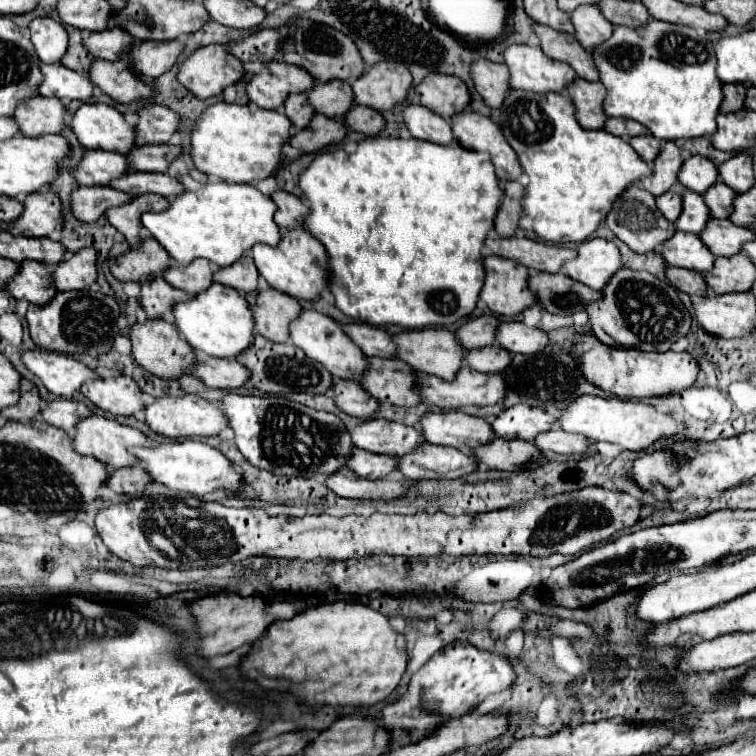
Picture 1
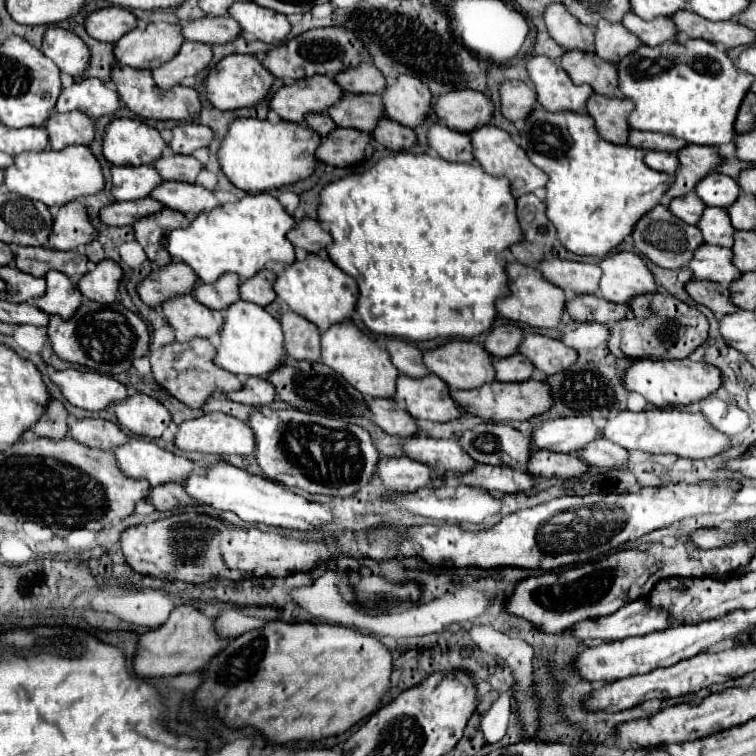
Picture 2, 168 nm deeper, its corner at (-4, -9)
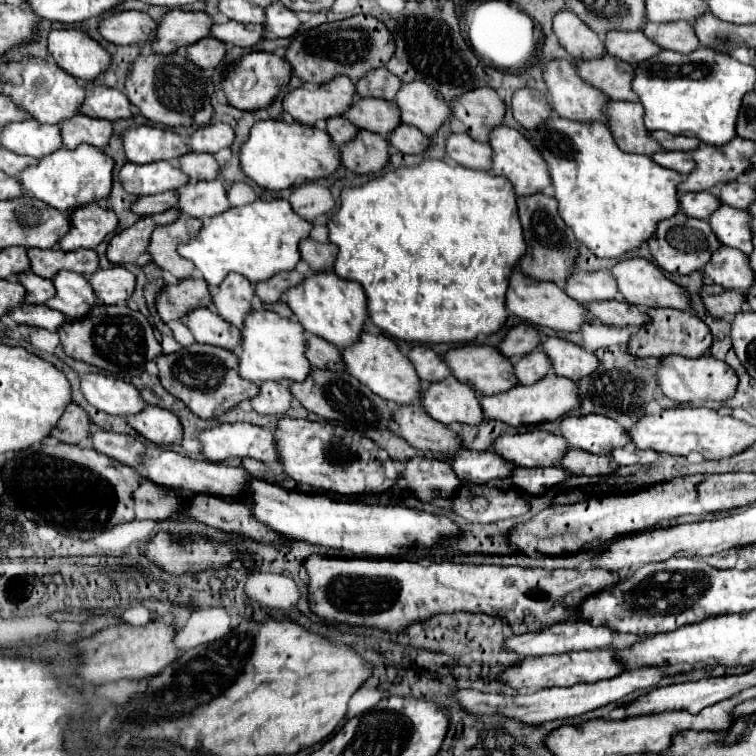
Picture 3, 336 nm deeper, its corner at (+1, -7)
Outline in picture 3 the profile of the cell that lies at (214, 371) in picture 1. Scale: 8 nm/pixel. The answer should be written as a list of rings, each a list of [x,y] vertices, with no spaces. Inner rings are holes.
[[[265,382],[261,384],[261,392],[257,398],[251,400],[251,406],[259,414],[285,414],[291,406],[293,394],[287,384],[283,382]]]

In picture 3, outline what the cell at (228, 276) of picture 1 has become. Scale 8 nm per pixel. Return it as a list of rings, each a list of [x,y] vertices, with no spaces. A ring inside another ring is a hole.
[[[293,270],[293,272],[281,272],[281,274],[269,278],[267,282],[259,282],[255,286],[255,294],[263,302],[279,302],[289,288],[299,286],[303,280],[305,280],[305,276],[301,272],[297,272],[297,270]]]

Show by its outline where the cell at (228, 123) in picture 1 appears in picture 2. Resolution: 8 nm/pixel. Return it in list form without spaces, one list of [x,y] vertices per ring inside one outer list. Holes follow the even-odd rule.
[[[236,118],[218,146],[218,164],[222,174],[244,192],[266,192],[302,178],[308,178],[318,164],[314,150],[320,136],[296,122],[280,120],[276,124],[258,118]]]

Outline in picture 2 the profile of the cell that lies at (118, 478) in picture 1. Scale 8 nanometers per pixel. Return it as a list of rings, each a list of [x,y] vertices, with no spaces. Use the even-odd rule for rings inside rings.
[[[166,482],[166,484],[150,488],[146,502],[162,512],[178,510],[184,506],[194,506],[194,500],[182,490],[180,482]]]

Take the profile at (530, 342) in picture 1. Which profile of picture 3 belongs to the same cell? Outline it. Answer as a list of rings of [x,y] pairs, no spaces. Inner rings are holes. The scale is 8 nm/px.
[[[545,338],[541,348],[551,358],[553,374],[557,374],[557,376],[565,376],[565,378],[571,378],[577,382],[577,380],[593,374],[599,368],[599,358],[593,352],[589,352],[569,340]]]

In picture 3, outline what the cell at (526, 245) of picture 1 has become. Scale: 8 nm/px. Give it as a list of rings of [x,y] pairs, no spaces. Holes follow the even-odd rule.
[[[599,270],[599,272],[573,272],[571,280],[565,284],[565,292],[581,302],[599,302],[599,300],[617,300],[621,298],[617,282],[609,270]]]

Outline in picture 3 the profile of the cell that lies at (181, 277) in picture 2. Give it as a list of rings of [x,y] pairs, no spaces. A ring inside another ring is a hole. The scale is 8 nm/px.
[[[187,278],[175,286],[167,286],[157,296],[157,310],[163,322],[183,320],[191,310],[201,306],[211,306],[213,298],[209,294],[209,286],[203,278]]]

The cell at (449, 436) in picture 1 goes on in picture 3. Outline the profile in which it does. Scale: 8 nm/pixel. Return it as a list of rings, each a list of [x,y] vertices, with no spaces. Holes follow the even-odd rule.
[[[533,430],[525,434],[501,434],[493,446],[493,452],[505,460],[513,460],[517,466],[559,466],[569,442],[561,434],[545,430]]]

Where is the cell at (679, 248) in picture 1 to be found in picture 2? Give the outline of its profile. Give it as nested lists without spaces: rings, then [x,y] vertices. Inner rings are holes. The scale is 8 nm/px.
[[[708,244],[694,250],[690,270],[696,280],[710,280],[724,286],[730,286],[730,282],[740,274],[740,270],[734,270],[734,264],[730,262],[730,248]]]

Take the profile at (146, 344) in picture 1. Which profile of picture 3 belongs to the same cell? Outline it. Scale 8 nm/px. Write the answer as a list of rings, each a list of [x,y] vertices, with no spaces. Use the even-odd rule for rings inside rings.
[[[193,344],[187,348],[181,348],[179,354],[167,354],[157,358],[159,366],[159,380],[163,388],[179,398],[193,414],[197,414],[203,420],[217,418],[229,410],[233,410],[239,402],[251,400],[259,394],[259,386],[243,380],[239,376],[239,358],[231,350],[219,348],[219,346],[207,346],[207,344]]]

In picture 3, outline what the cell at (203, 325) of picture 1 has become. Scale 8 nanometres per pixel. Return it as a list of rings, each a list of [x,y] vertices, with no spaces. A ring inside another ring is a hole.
[[[253,310],[243,328],[243,344],[239,348],[239,372],[245,380],[251,382],[303,382],[311,368],[311,362],[305,356],[307,340],[305,340],[305,328],[299,322],[293,322],[289,318],[281,318],[275,312],[269,310]]]

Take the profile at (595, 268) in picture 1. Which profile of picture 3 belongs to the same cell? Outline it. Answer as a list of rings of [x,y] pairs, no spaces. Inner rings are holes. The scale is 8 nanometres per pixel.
[[[629,258],[629,260],[623,260],[619,264],[615,264],[611,268],[615,280],[617,280],[617,286],[619,286],[619,292],[623,294],[623,298],[629,302],[629,304],[637,304],[637,306],[645,306],[645,308],[677,308],[677,310],[691,310],[691,296],[687,292],[687,288],[675,284],[673,280],[669,280],[663,270],[649,262],[649,260],[643,260],[643,258]]]

